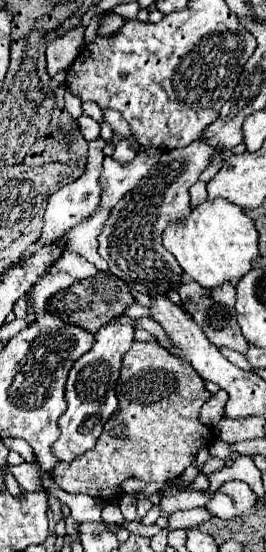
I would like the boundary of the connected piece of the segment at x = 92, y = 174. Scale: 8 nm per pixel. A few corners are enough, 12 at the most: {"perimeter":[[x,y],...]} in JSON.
{"perimeter":[[106,141],[88,143],[80,179],[48,199],[38,245],[62,239],[100,203]]}

